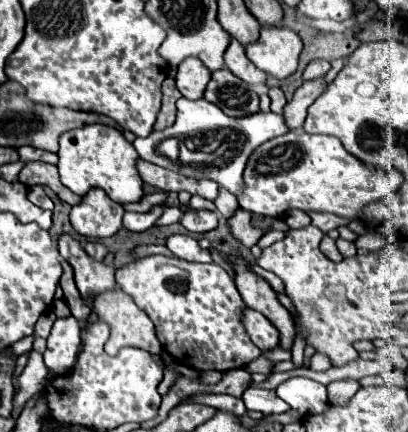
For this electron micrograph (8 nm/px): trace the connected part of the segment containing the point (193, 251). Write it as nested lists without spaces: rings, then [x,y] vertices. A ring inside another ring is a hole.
[[[172,234],[166,238],[166,246],[170,252],[174,252],[178,258],[184,258],[188,262],[212,262],[210,252],[202,250],[192,236],[182,236],[182,234]]]

